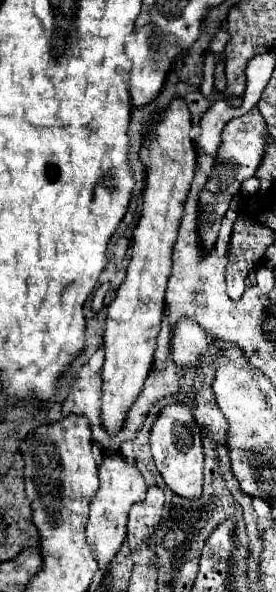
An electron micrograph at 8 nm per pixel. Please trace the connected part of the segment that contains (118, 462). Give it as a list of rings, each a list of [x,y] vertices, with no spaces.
[[[104,455],[104,461],[102,461],[102,467],[98,473],[100,473],[100,489],[90,505],[86,537],[96,555],[100,569],[108,571],[116,553],[120,551],[122,543],[126,541],[126,521],[128,521],[130,507],[138,501],[144,501],[144,497],[146,497],[146,483],[144,483],[140,471],[136,469],[136,463],[128,463],[120,455]]]

